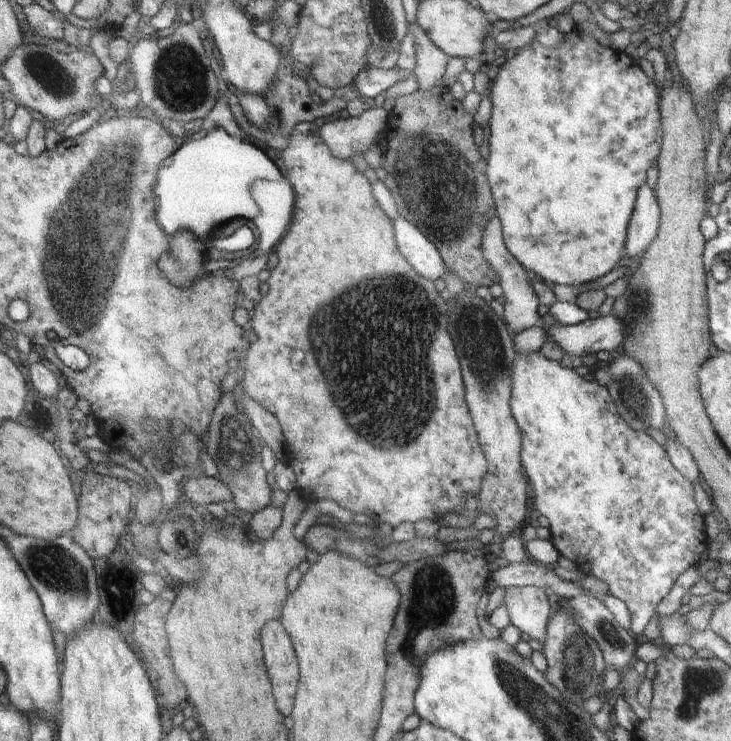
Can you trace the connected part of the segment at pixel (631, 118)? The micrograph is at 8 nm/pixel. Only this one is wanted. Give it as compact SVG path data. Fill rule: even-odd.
M578 30L565 33L564 40L554 46L542 46L537 41L520 50L514 58L503 64L494 79L491 91L492 116L490 125L490 150L487 158L489 164L489 185L494 184L493 200L496 202L497 218L504 226L505 244L514 258L526 271L532 272L542 282L554 286L577 286L596 281L596 278L610 272L626 248L629 234L629 221L632 210L636 207L638 188L646 182L646 172L654 166L660 146L662 145L661 116L658 114L658 94L656 86L640 70L634 59L618 48L599 44L594 36L582 36Z

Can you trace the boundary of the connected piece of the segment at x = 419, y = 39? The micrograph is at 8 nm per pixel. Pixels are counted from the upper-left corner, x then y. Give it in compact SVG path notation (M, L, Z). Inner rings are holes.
M410 24L410 33L415 37L416 46L416 68L413 75L419 90L430 90L432 86L442 83L449 57L426 36L422 26Z

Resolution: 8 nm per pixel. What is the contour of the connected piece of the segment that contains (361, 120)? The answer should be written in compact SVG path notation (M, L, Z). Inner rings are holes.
M384 108L362 109L350 118L327 118L319 128L319 138L328 146L332 156L349 160L358 153L365 153L384 131L389 112Z

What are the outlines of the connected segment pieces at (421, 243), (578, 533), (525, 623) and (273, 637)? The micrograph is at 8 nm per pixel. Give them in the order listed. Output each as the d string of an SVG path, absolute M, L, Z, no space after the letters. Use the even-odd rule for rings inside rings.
M398 216L393 226L398 230L398 248L406 252L406 260L410 260L410 264L414 264L414 268L418 268L426 280L436 282L443 279L447 271L444 268L445 260L425 234L402 216Z
M529 352L529 354L520 354L514 358L512 364L512 388L510 388L510 408L514 420L517 420L518 428L521 428L522 434L522 465L525 466L526 474L529 476L532 499L535 509L550 521L550 542L556 548L557 552L565 559L569 559L576 564L577 570L585 576L595 576L606 583L609 595L618 598L623 604L626 604L631 616L630 631L635 634L643 634L646 626L652 620L658 602L670 592L674 586L674 580L688 568L694 566L702 552L706 550L708 538L704 534L704 514L700 518L700 510L696 508L694 494L692 494L692 484L682 476L681 472L669 460L666 450L658 445L649 434L634 432L618 414L614 408L614 402L606 387L594 380L586 382L580 378L572 368L554 362L540 352Z
M538 586L512 587L506 590L503 602L508 608L511 624L520 633L528 634L534 647L541 647L550 616L554 612L551 597Z
M270 620L262 628L262 644L266 644L266 664L270 664L270 680L278 710L288 716L292 712L294 694L298 688L298 660L292 642L278 620Z

